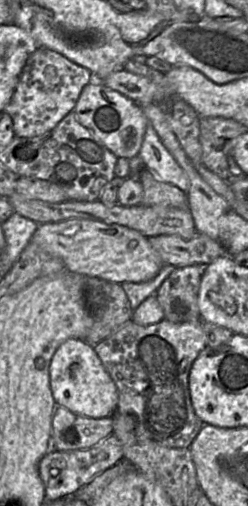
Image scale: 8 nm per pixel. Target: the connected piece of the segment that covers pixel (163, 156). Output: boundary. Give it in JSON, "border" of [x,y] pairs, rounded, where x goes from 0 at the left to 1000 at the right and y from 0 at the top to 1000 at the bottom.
{"border":[[[605,243],[581,265],[560,308],[581,330],[625,344],[641,356],[706,366],[746,381],[762,377],[762,354],[750,340],[653,285]]]}

